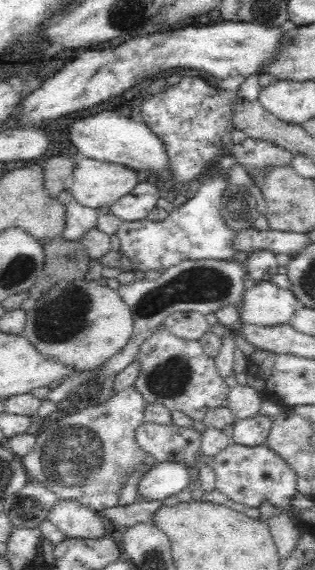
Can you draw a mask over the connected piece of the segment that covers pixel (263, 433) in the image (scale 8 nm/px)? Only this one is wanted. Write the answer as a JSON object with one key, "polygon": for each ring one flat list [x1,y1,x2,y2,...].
{"polygon":[[260,415,251,419,236,420,229,430,230,439,247,447,265,445,271,429,271,421]]}

